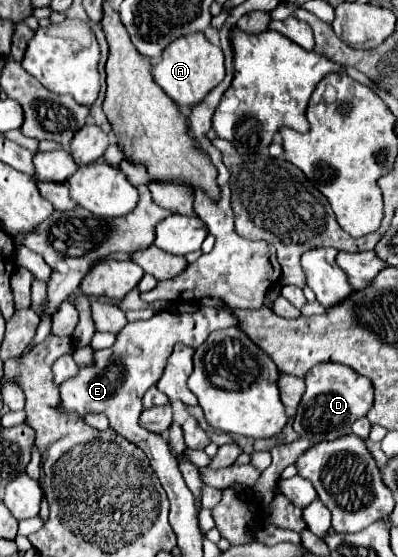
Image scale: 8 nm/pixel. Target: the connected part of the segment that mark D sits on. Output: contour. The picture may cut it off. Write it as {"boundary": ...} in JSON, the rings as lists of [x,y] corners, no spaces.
{"boundary":[[[319,363],[305,377],[305,395],[297,407],[297,415],[293,419],[293,429],[307,437],[309,441],[331,441],[351,433],[351,425],[365,417],[369,407],[373,405],[373,385],[369,379],[349,371],[349,367],[341,367],[335,363]]]}

